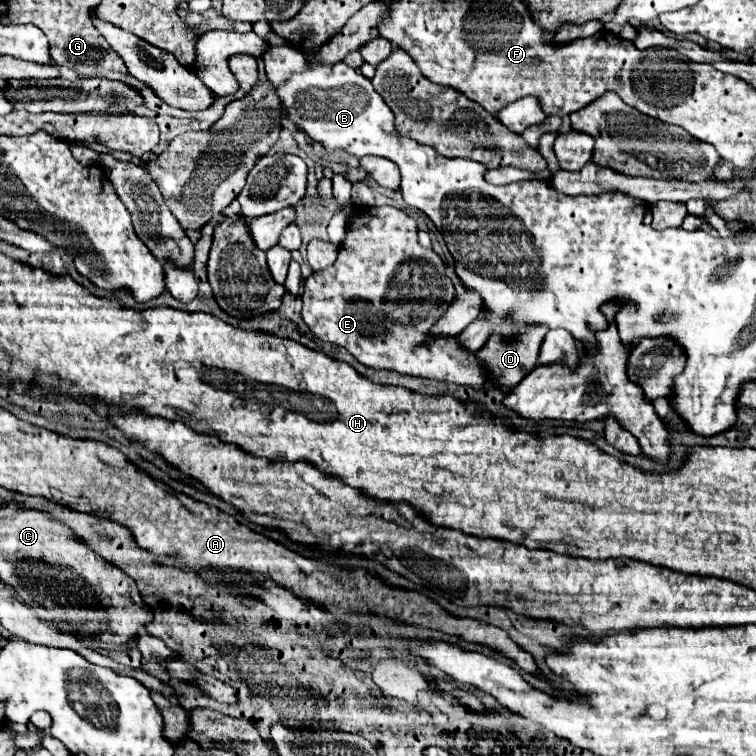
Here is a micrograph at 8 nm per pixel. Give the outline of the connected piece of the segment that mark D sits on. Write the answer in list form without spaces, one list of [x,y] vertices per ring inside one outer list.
[[[529,325],[525,333],[515,339],[503,339],[497,335],[487,339],[479,353],[481,361],[489,365],[489,373],[493,373],[497,385],[515,387],[529,371],[533,371],[547,331],[547,325]]]

